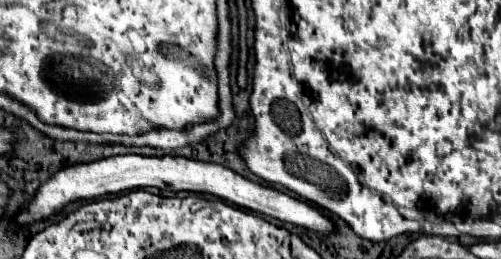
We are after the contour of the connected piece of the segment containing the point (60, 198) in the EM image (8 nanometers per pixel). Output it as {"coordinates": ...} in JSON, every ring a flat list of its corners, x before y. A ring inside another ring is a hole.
{"coordinates":[[138,154,110,156,110,158,94,160,88,164,74,164,74,166,62,168,46,184,42,184,38,194,34,196,34,200,20,210,20,214,16,216,16,224,24,226,34,220,44,220,74,200,88,200,88,198,98,198,104,194,118,194,124,190,138,190,138,188,150,188,150,186,160,188,160,190,170,190,170,192,182,192,182,190,204,192,204,194,212,194,222,200,228,200,236,206,272,216,280,222,290,222,290,224,302,226,302,228,314,228,314,232,320,232,320,234,336,232,336,224,328,216,324,216,318,208,314,208,312,204,298,200,290,194,284,194,276,188,252,182,226,166,220,166,214,162,182,158,182,156,138,156]]}

